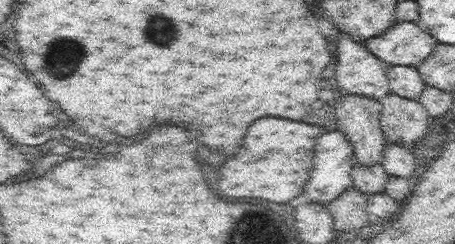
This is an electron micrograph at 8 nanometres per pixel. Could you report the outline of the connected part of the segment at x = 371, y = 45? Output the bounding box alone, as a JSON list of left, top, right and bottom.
[366,23,437,68]

